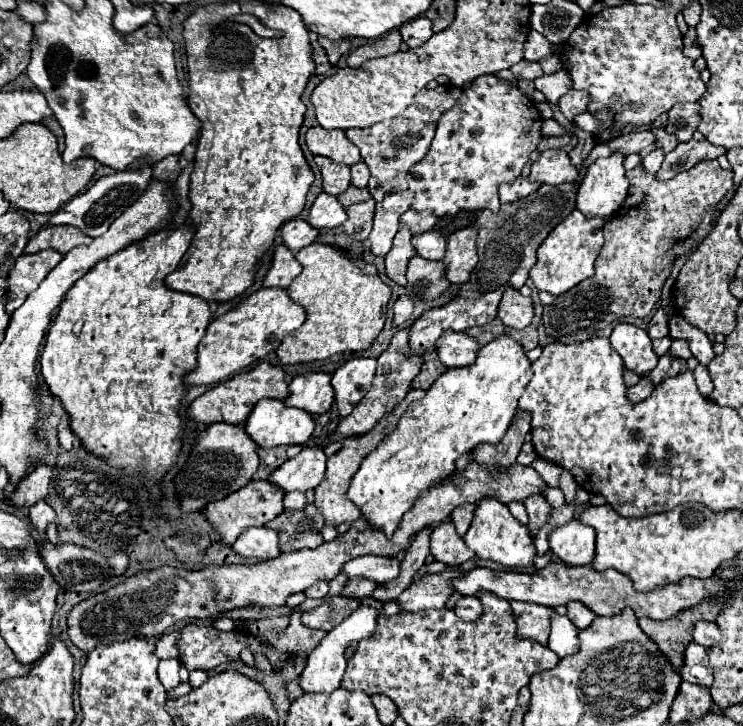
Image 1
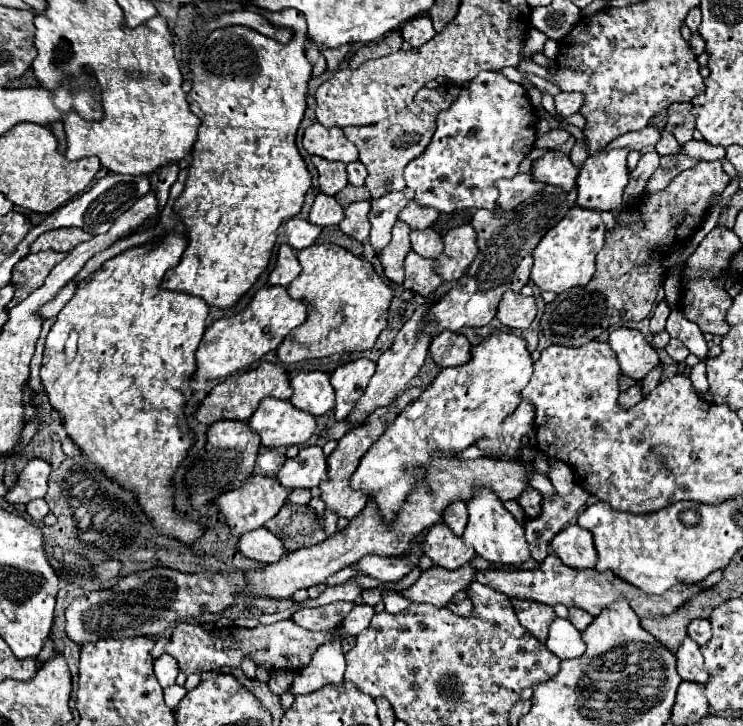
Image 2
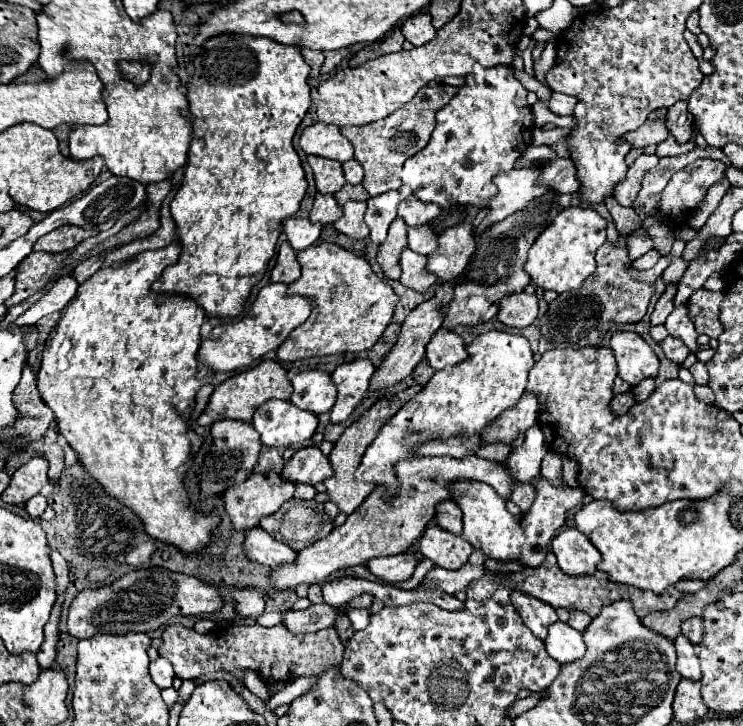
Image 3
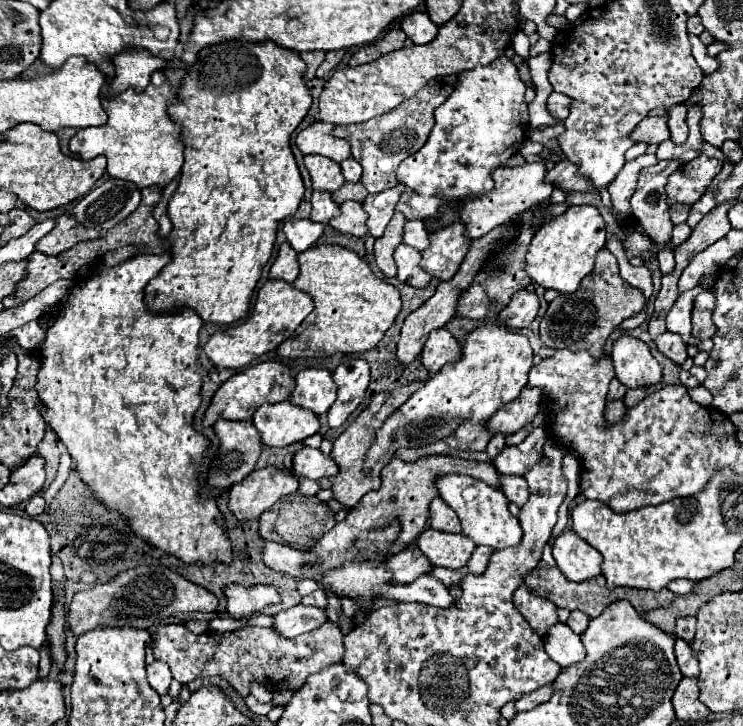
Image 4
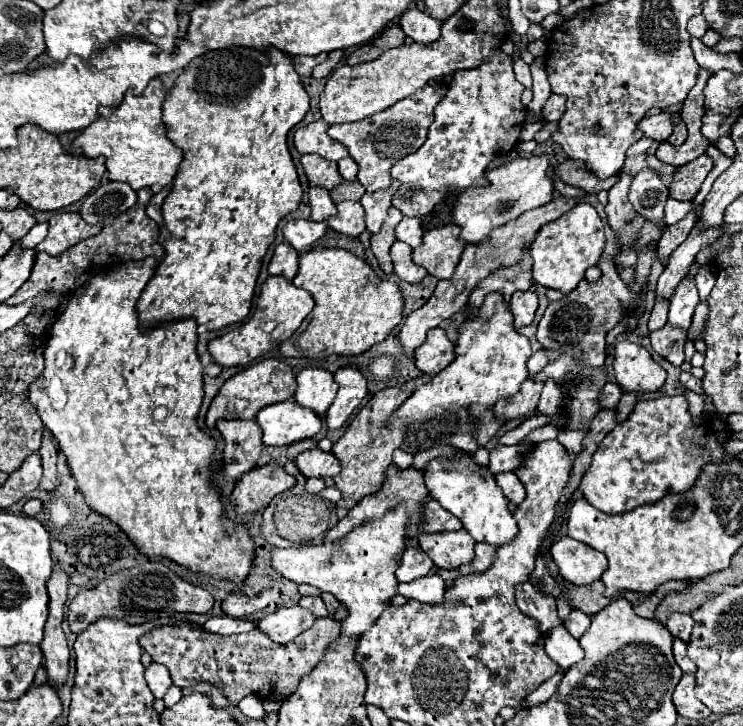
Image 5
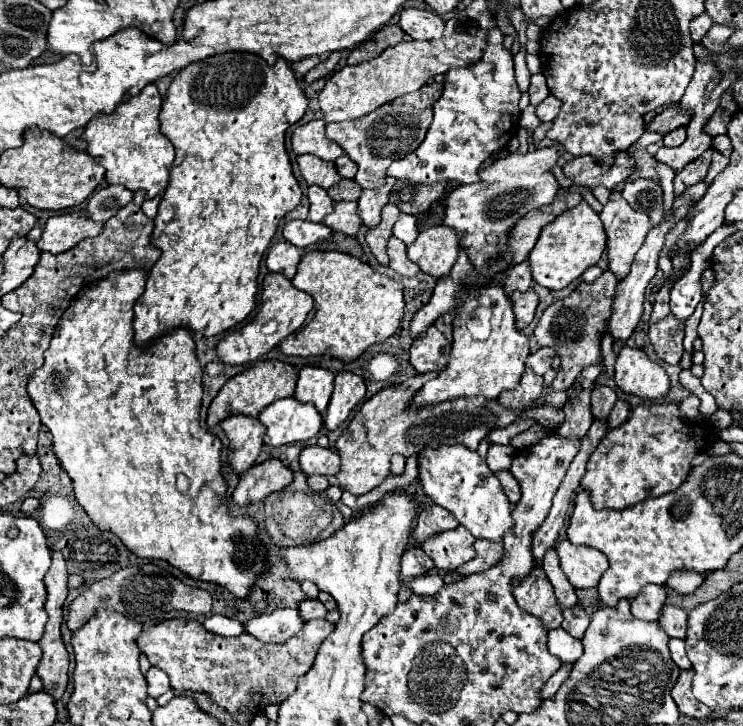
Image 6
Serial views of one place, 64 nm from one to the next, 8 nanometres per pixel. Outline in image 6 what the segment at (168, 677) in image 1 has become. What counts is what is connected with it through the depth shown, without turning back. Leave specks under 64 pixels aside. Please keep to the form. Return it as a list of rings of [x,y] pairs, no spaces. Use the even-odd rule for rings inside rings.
[[[150,668],[146,672],[146,682],[148,682],[148,696],[158,698],[166,690],[170,690],[170,682],[166,672],[160,672],[160,668]]]

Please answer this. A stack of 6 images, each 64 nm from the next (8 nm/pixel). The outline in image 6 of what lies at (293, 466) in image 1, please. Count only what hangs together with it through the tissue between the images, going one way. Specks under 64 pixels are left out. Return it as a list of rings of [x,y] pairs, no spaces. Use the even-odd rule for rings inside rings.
[[[306,446],[300,452],[300,468],[304,474],[338,474],[340,472],[340,456],[334,448],[320,448],[320,446]]]

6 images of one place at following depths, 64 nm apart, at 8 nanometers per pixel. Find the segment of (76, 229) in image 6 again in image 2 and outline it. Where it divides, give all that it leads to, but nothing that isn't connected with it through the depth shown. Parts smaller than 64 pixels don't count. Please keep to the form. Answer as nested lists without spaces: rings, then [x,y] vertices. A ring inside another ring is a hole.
[[[56,228],[52,232],[44,232],[36,238],[30,252],[54,250],[54,252],[70,252],[76,244],[90,240],[92,236],[80,228]]]

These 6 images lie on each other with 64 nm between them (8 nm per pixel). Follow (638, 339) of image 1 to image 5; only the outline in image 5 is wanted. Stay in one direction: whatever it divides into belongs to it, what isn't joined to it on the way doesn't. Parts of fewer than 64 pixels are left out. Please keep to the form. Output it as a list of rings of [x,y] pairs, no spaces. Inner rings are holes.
[[[626,340],[616,344],[614,372],[624,392],[656,392],[666,382],[666,370],[652,360],[648,350]]]

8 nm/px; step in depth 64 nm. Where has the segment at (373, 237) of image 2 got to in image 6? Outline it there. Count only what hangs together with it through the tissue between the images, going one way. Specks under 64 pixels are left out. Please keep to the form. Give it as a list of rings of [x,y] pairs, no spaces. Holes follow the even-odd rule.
[[[388,176],[384,186],[376,188],[376,190],[364,190],[360,200],[358,200],[358,214],[364,222],[364,226],[376,226],[380,222],[380,212],[382,212],[382,206],[388,204],[388,194],[394,186],[394,180]]]

